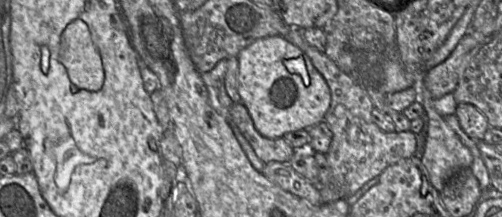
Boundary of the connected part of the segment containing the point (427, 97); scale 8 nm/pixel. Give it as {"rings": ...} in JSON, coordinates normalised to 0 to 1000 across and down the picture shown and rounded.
{"rings":[[[833,364],[821,401],[831,419],[831,470],[843,484],[851,539],[851,604],[845,700],[839,728],[841,756],[853,793],[853,820],[865,866],[878,885],[888,839],[920,779],[936,774],[940,760],[940,714],[930,677],[916,650],[910,618],[892,581],[884,539],[878,535],[865,493],[865,456],[849,410],[843,373]]]}

